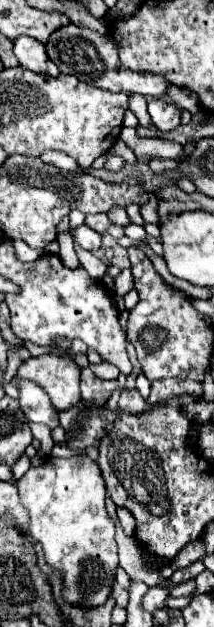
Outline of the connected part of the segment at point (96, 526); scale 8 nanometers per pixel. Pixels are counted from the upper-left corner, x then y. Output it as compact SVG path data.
M88 456L72 458L48 458L42 466L30 468L22 480L16 482L20 500L30 512L30 528L26 534L34 538L44 552L50 566L64 574L64 598L80 606L100 606L112 592L114 574L118 566L118 546L114 540L114 522L106 514L106 486L98 464Z

